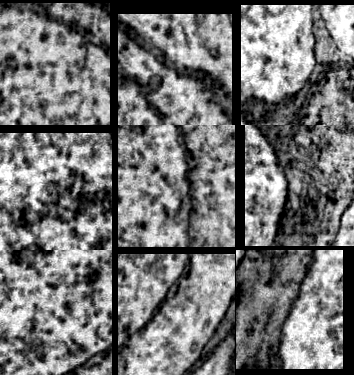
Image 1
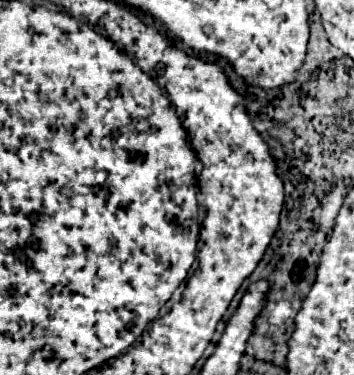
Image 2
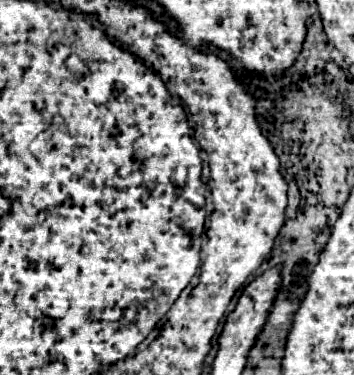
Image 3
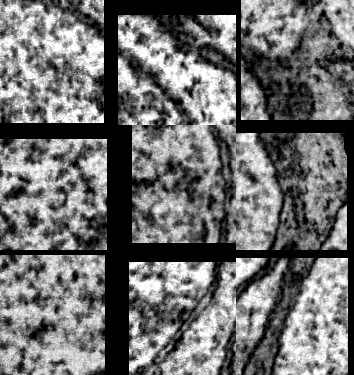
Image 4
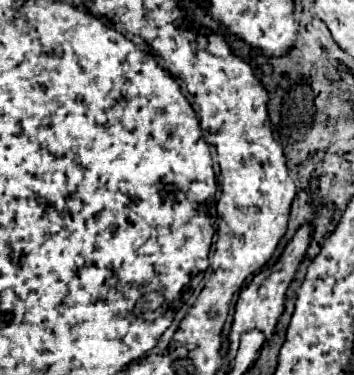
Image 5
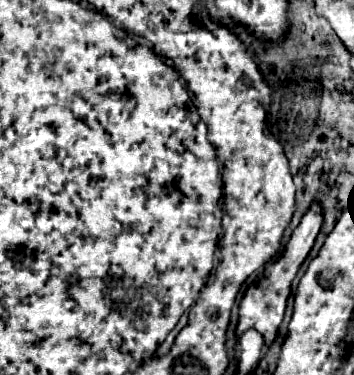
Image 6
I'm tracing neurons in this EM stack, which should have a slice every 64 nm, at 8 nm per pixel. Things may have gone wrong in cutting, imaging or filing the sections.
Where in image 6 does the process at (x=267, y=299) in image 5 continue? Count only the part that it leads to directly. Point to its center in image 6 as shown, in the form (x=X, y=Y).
(x=263, y=309)

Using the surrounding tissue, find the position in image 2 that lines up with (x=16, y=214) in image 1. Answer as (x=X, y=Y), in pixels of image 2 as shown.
(x=22, y=206)

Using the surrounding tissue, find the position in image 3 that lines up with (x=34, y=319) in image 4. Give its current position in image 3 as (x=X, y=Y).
(x=48, y=314)

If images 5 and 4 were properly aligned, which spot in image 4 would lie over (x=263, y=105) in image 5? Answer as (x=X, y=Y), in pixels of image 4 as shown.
(x=267, y=99)

